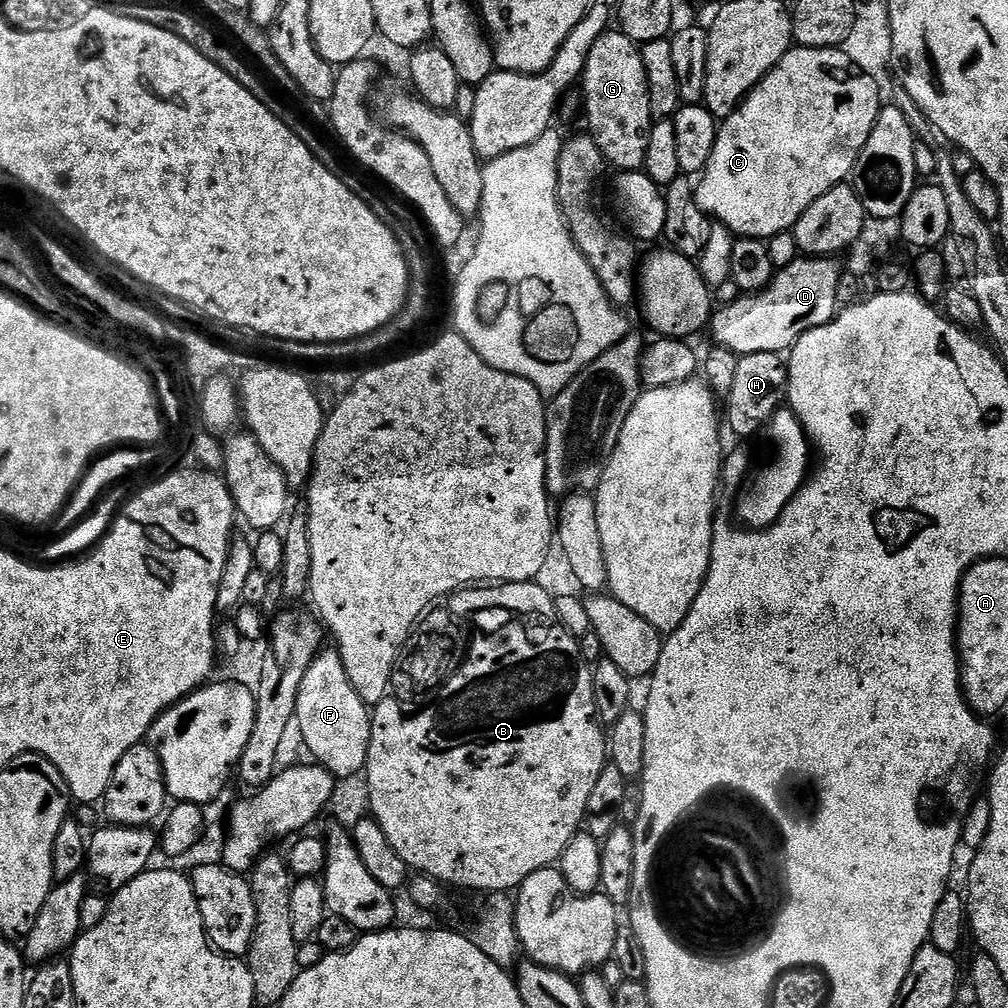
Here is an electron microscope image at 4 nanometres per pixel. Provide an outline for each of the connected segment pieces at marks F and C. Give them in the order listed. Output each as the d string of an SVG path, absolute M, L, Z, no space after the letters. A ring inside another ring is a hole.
M321 651L302 678L296 703L295 727L300 727L300 736L306 747L312 751L311 758L325 768L337 781L348 780L365 771L370 750L372 713L369 705L358 698L358 690L342 666L339 651Z
M793 46L789 48L782 58L782 62L778 62L778 66L774 66L774 70L766 73L760 79L759 84L744 97L740 107L719 125L713 153L710 154L709 162L695 185L695 207L697 209L700 207L706 215L713 216L711 219L715 223L727 226L732 235L737 238L767 242L778 234L793 231L796 223L802 218L802 214L806 214L806 210L810 210L810 206L814 206L814 202L818 202L818 198L822 198L822 194L826 194L834 186L845 183L851 177L859 155L862 154L863 147L866 146L867 139L870 138L870 132L874 129L875 120L879 116L881 107L879 86L876 85L874 78L860 72L854 62L839 47L803 48Z

